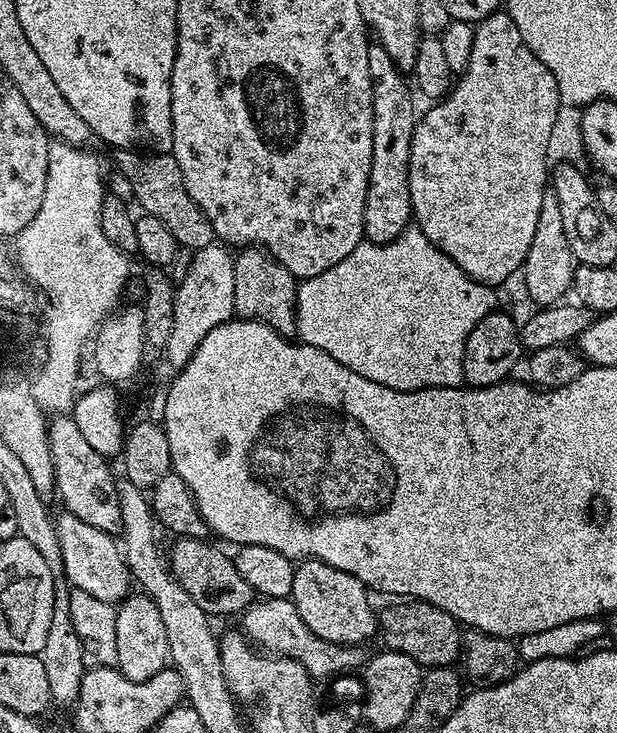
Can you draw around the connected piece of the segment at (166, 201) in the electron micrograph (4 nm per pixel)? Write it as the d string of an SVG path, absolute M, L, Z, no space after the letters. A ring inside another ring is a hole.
M127 148L115 149L111 154L115 167L130 182L132 200L140 203L147 215L158 218L158 222L162 222L162 226L174 234L181 249L195 250L213 243L212 223L190 198L186 182L182 182L182 170L178 170L178 162L171 154L145 154Z

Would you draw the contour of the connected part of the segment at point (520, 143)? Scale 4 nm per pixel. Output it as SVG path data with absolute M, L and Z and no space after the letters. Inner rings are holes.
M497 10L485 20L475 25L474 50L471 51L470 62L463 74L455 81L452 91L442 100L431 105L428 113L421 115L416 121L416 129L410 142L410 194L412 195L412 214L415 227L430 238L430 242L442 254L450 257L457 266L472 280L480 284L497 286L503 280L508 280L512 275L519 273L524 266L524 259L530 250L530 242L534 242L534 229L538 227L538 210L542 210L542 198L546 185L550 180L550 157L548 155L548 139L550 130L554 130L554 118L562 107L558 94L558 82L554 82L554 74L538 62L538 58L522 42L522 34L518 34L518 26L514 18L506 10Z

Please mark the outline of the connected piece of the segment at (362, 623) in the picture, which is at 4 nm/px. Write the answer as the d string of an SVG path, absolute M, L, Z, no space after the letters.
M311 558L301 559L295 565L295 569L294 586L290 599L292 605L298 610L302 622L306 622L306 626L310 626L310 630L314 630L314 634L318 634L323 640L334 641L335 644L353 646L364 642L360 640L366 640L374 634L377 635L378 616L375 611L372 613L372 604L368 601L369 589L357 576L351 576L350 573L343 572L322 560Z

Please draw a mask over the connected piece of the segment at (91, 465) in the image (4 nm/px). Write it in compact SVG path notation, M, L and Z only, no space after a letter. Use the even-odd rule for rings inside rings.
M60 414L48 425L48 441L52 451L54 472L56 474L55 487L60 500L65 504L67 515L82 518L86 526L94 526L106 534L115 537L124 527L122 506L119 504L119 492L116 489L117 477L112 477L108 469L109 461L90 442L82 430L78 430L75 419L68 414Z

